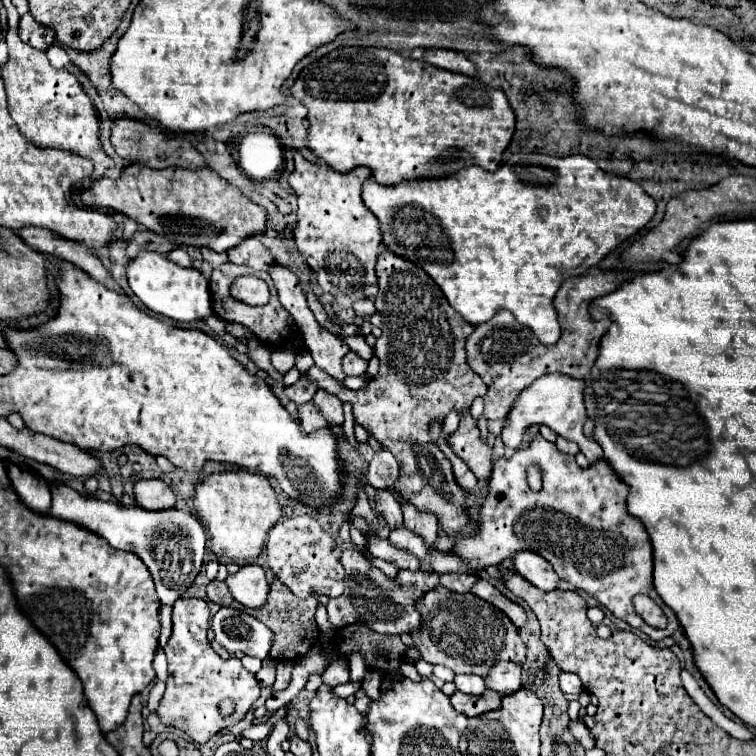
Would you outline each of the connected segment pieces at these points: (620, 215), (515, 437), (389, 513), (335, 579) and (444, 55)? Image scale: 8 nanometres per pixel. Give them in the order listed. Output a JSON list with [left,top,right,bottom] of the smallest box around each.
[[362,155,656,345],[502,373,588,449],[376,489,404,529],[268,515,344,599],[424,49,478,77]]

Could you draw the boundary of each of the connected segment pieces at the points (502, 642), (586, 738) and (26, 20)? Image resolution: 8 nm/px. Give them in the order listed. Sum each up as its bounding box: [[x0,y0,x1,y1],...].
[[412,585,526,677],[570,721,596,749],[18,13,56,49]]

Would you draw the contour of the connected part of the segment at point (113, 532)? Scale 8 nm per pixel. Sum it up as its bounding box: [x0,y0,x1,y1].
[48,483,206,605]

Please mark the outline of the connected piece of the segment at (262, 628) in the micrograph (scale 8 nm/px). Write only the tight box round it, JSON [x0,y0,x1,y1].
[212,607,274,659]

